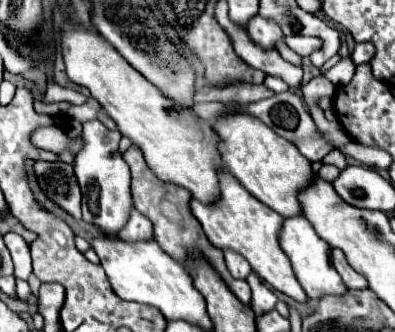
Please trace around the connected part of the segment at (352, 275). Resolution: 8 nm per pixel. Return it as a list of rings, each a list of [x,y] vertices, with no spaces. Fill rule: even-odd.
[[[331,249],[331,261],[337,269],[337,273],[343,277],[343,283],[349,287],[349,289],[365,289],[367,287],[367,281],[365,277],[361,277],[355,269],[349,267],[345,255],[341,253],[341,249]]]

